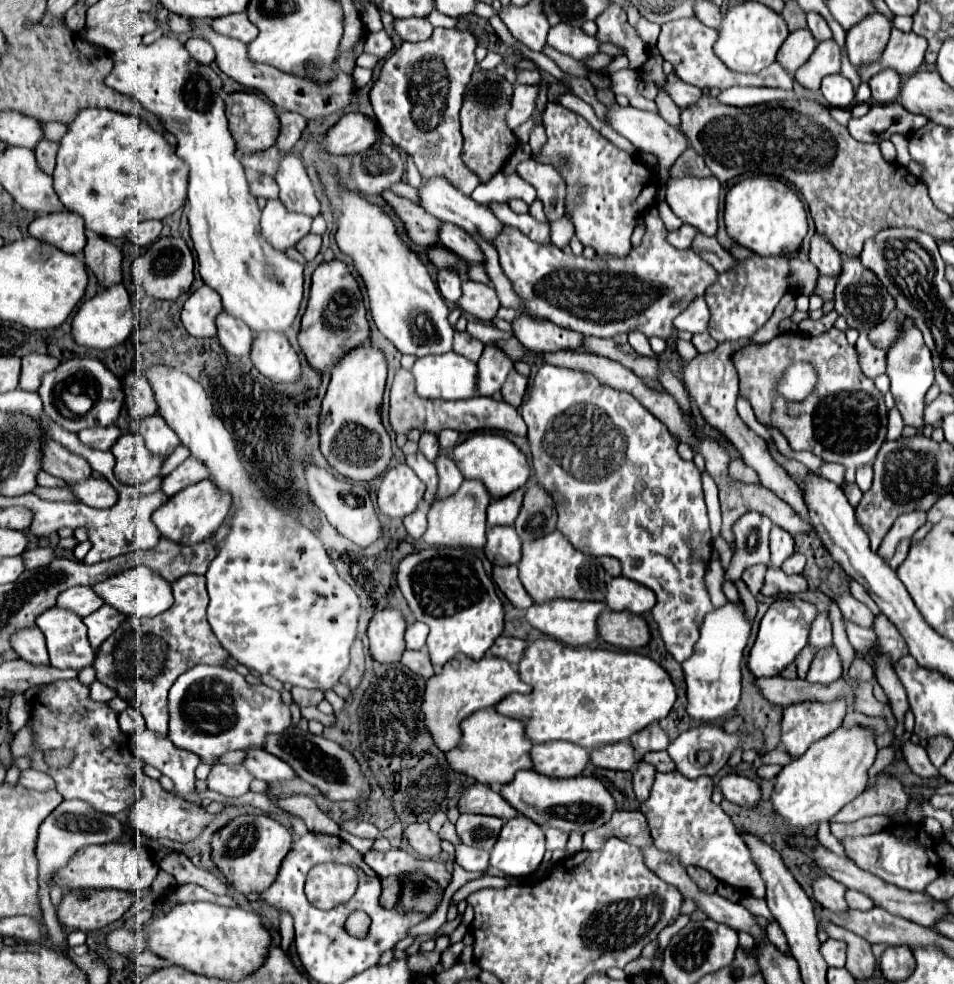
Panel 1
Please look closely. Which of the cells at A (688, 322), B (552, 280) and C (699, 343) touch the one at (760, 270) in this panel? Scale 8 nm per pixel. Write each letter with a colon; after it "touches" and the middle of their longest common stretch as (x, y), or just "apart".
A: touches (708, 310)
B: touches (709, 284)
C: touches (712, 337)

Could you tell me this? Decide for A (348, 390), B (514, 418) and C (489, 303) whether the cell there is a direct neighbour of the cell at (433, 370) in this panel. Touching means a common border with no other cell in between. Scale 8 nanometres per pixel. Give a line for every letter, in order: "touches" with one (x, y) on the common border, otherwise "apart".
A: apart
B: touches (435, 398)
C: apart

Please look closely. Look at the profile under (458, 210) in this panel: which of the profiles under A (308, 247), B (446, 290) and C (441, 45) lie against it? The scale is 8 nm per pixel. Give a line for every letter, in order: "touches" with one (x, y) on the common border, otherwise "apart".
A: apart
B: apart
C: touches (449, 184)

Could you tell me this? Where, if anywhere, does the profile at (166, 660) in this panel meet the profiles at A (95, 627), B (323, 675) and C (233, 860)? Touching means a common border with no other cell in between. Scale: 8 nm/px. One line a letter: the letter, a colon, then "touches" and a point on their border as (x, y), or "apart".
A: touches (111, 634)
B: touches (209, 622)
C: apart

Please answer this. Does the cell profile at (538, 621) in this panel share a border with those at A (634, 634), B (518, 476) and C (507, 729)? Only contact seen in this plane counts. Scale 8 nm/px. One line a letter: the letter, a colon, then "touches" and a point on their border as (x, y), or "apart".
A: touches (597, 621)
B: apart
C: apart

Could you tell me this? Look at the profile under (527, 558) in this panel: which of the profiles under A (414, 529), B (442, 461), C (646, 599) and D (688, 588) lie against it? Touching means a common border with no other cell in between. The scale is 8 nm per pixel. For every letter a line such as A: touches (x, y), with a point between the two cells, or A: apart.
A: apart
B: apart
C: touches (605, 588)
D: touches (574, 545)

